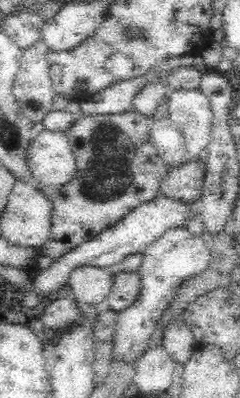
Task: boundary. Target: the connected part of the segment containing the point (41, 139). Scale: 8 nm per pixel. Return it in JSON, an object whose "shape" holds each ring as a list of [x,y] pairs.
{"shape":[[[45,129],[35,136],[30,149],[30,168],[38,176],[38,187],[49,192],[76,177],[76,152],[68,132]]]}

